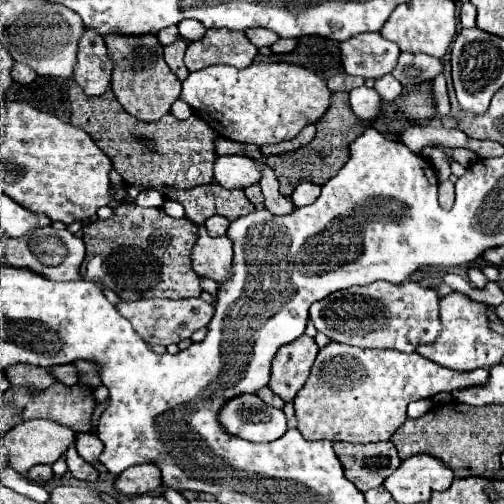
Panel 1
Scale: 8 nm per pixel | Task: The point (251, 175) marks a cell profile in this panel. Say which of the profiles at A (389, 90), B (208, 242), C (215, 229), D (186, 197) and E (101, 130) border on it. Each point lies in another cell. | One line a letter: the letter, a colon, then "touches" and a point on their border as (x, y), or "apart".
A: apart
B: apart
C: apart
D: touches (228, 188)
E: touches (213, 169)

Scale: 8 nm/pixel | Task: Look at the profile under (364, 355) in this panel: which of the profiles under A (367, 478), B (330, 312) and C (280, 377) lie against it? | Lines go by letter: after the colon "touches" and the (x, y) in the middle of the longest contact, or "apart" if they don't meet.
A: touches (361, 443)
B: touches (372, 348)
C: touches (307, 377)

